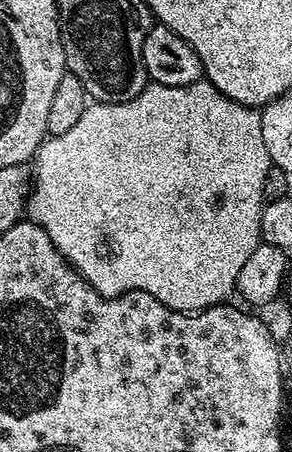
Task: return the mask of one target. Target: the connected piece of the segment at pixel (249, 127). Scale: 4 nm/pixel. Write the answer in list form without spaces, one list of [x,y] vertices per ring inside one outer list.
[[[200,81],[193,85],[185,85],[184,87],[170,87],[169,85],[161,85],[160,83],[151,83],[137,97],[133,97],[130,103],[100,103],[92,102],[86,109],[85,113],[81,113],[81,118],[75,122],[66,133],[53,135],[44,139],[38,151],[35,152],[33,160],[33,186],[31,194],[25,204],[26,214],[29,216],[30,222],[36,223],[38,227],[43,227],[45,233],[49,233],[49,241],[53,241],[53,245],[67,258],[68,263],[74,267],[75,272],[84,279],[88,285],[97,293],[101,293],[106,299],[112,299],[118,295],[124,295],[127,291],[144,291],[153,297],[157,297],[157,301],[161,301],[169,309],[177,309],[194,313],[203,311],[206,307],[217,307],[228,302],[230,295],[236,294],[239,286],[239,274],[245,265],[246,259],[253,254],[253,249],[257,249],[261,242],[259,234],[261,233],[261,213],[265,202],[265,194],[263,190],[267,187],[267,174],[273,171],[273,164],[269,153],[266,152],[265,142],[262,136],[262,117],[260,112],[253,107],[246,107],[237,101],[233,101],[221,93],[214,85],[206,81]]]

